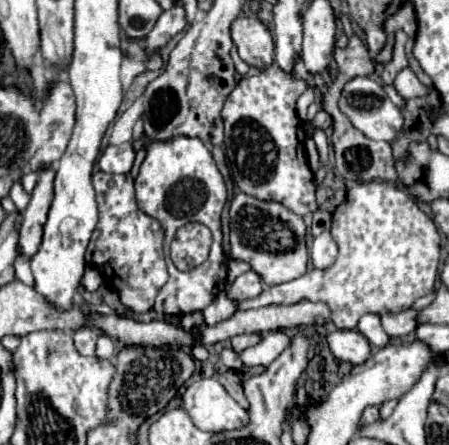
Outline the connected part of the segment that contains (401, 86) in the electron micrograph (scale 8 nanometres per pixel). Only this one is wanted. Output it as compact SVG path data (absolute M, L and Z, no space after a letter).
M406 67L406 69L402 69L402 71L398 73L398 77L396 77L396 81L394 81L394 87L396 87L396 91L398 91L404 99L426 97L426 95L432 93L432 87L422 85L422 83L414 77L414 73L412 73L410 67Z

